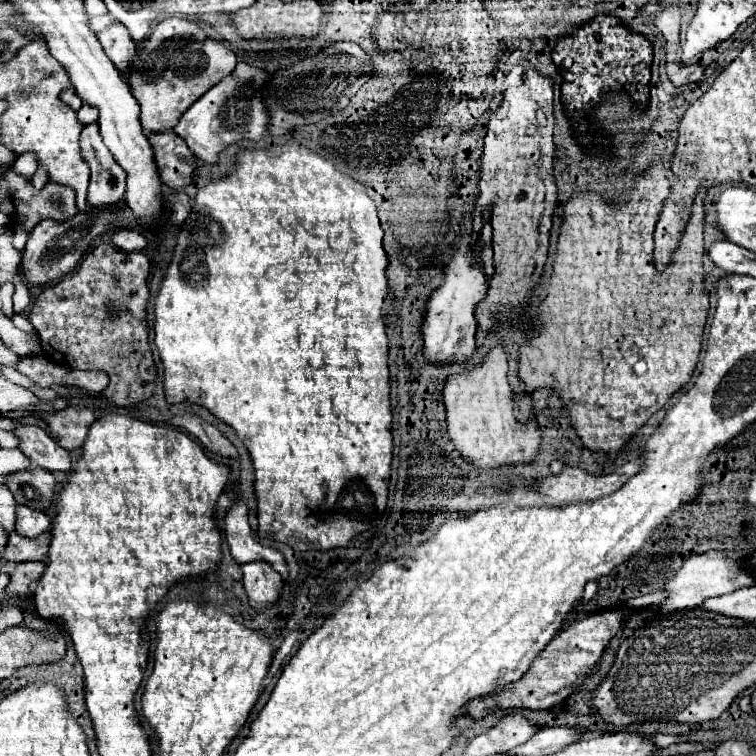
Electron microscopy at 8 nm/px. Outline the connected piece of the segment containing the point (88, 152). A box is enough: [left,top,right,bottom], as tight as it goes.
[81,123,125,205]

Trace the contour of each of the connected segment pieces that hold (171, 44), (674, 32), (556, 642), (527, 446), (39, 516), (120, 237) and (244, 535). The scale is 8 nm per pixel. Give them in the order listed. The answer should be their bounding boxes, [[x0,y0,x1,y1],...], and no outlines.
[[127,17,237,133],[655,5,681,57],[463,611,625,717],[443,343,541,467],[15,505,49,539],[111,229,147,251],[223,501,287,579]]

